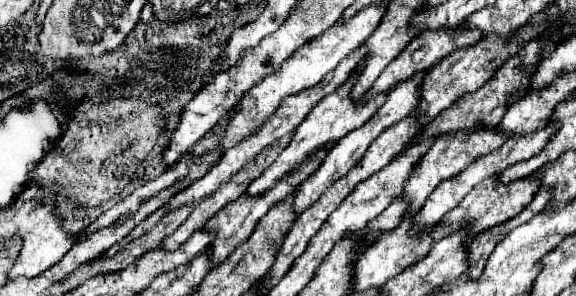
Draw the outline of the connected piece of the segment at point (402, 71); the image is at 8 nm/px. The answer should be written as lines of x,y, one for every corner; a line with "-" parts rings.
442,29
442,31
430,31
430,33
422,33
420,37
412,39
396,59
390,61
390,65
382,71
382,75
376,79
376,83
368,89
368,93
362,97
364,101
368,99
374,99
376,95
386,95
390,89
394,89
400,81
404,79
410,79
414,77
416,73
422,73
422,71
428,71
434,63
438,63
442,57
446,57
452,49
462,49
462,47
468,47
468,45
476,45
476,41
480,41
480,33
476,29
470,29
470,31
462,31
458,33
456,29

